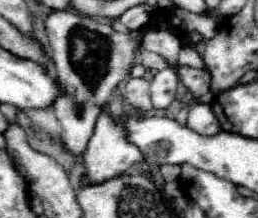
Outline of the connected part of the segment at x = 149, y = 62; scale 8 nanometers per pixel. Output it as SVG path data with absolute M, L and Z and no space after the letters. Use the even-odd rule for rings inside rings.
M139 44L139 52L141 52L141 64L143 64L145 68L149 68L149 70L159 70L159 68L165 68L165 66L167 66L167 62L165 62L161 56L145 50L141 44Z

